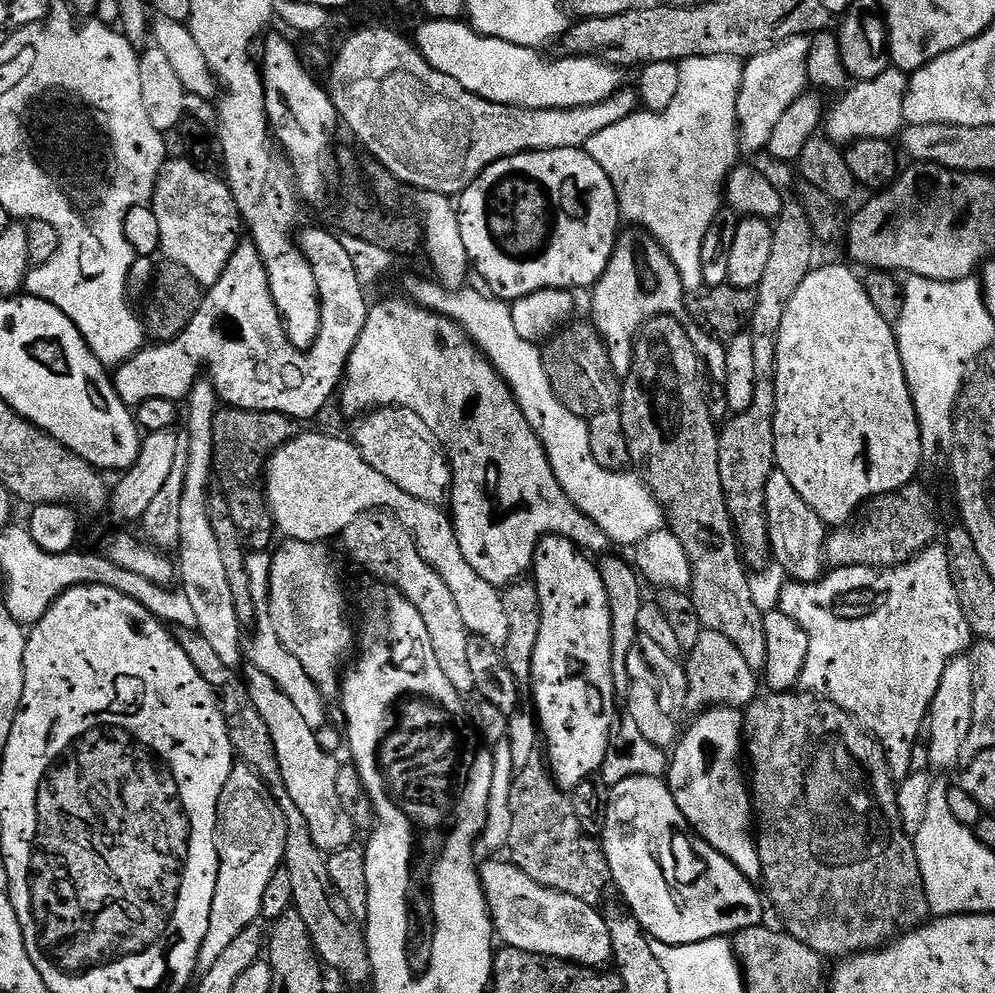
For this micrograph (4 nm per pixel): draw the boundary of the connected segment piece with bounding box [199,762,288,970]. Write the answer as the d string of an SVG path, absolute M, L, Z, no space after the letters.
M236 762L232 765L230 778L226 778L226 786L222 786L222 794L218 798L218 810L216 811L216 849L220 859L218 870L218 882L214 890L214 902L210 906L210 930L206 930L206 938L202 942L200 951L201 969L214 966L214 961L226 951L226 946L242 934L242 930L253 927L261 919L262 893L266 891L266 885L270 878L280 869L284 862L286 850L286 830L284 815L271 790L261 776L250 766Z

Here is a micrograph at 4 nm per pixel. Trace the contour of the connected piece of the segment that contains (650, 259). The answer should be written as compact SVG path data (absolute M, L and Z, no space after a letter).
M639 226L629 227L617 236L610 262L590 295L590 322L604 340L614 374L621 378L628 375L634 359L632 346L647 320L655 316L673 316L683 321L686 316L686 293L676 267L664 247Z

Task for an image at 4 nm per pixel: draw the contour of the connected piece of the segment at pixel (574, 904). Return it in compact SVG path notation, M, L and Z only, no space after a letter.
M488 860L484 864L483 861L478 871L480 884L484 887L484 897L488 903L488 912L492 915L492 927L501 945L526 950L535 956L551 956L553 960L567 960L570 964L578 964L593 970L603 969L604 963L612 960L610 930L603 915L593 905L534 882L534 878L522 874L522 870L518 870L511 862L503 864L500 860Z

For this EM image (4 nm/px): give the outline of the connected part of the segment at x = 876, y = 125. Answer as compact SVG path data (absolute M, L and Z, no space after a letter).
M892 66L878 74L873 80L853 83L839 97L832 112L826 116L826 136L837 146L853 144L855 140L887 140L899 137L904 123L904 95L908 89L909 77L899 68Z

